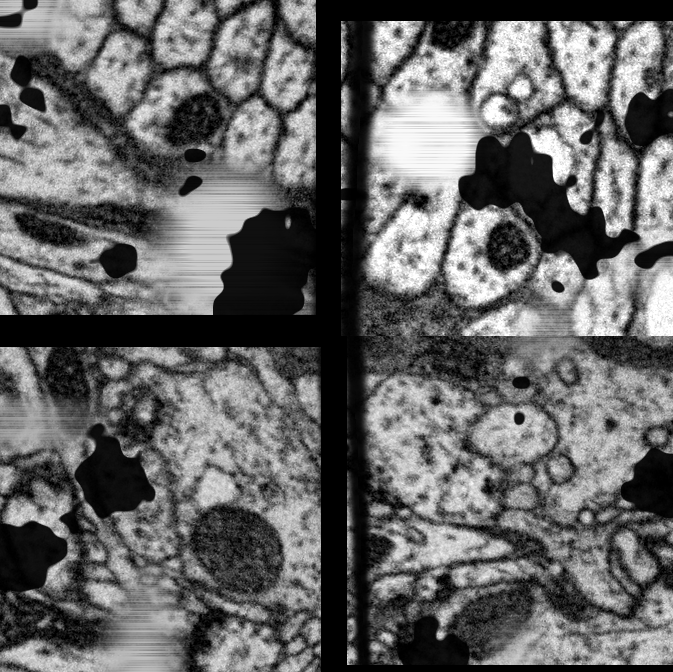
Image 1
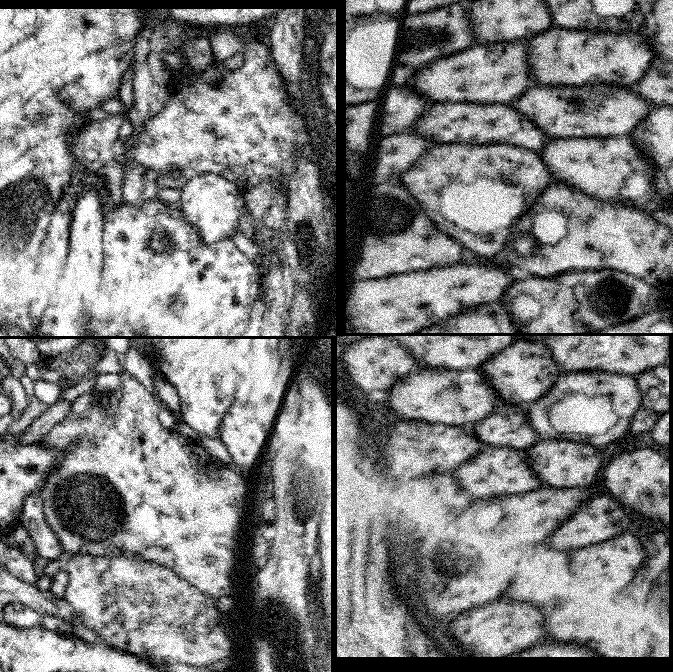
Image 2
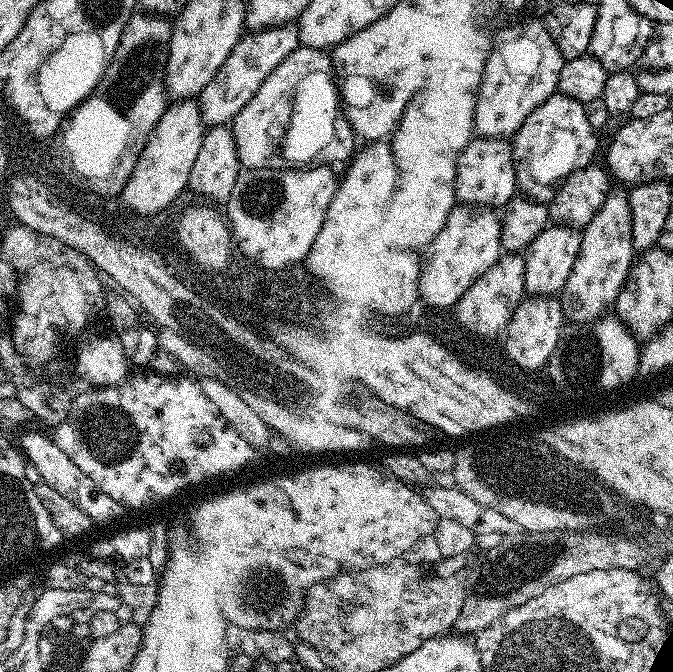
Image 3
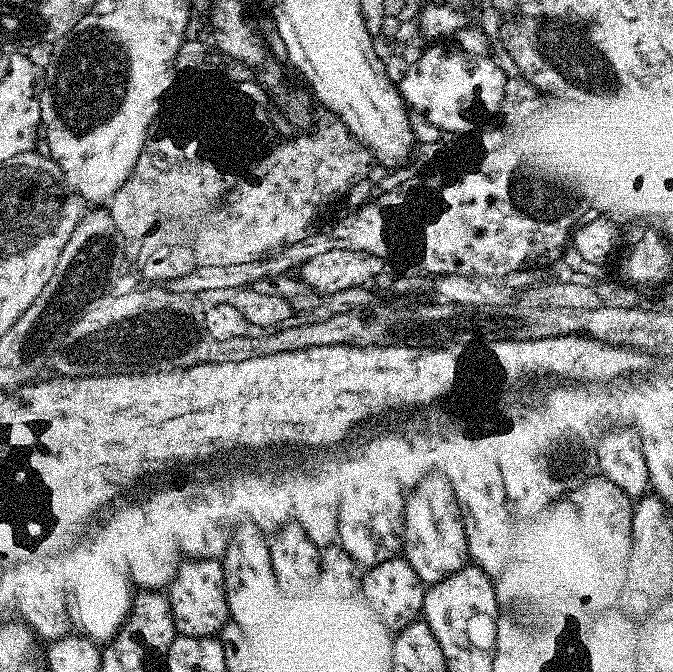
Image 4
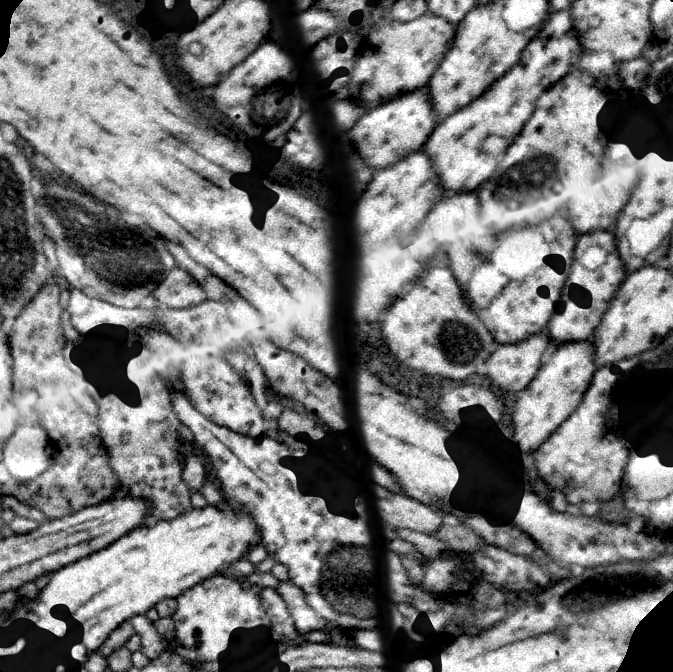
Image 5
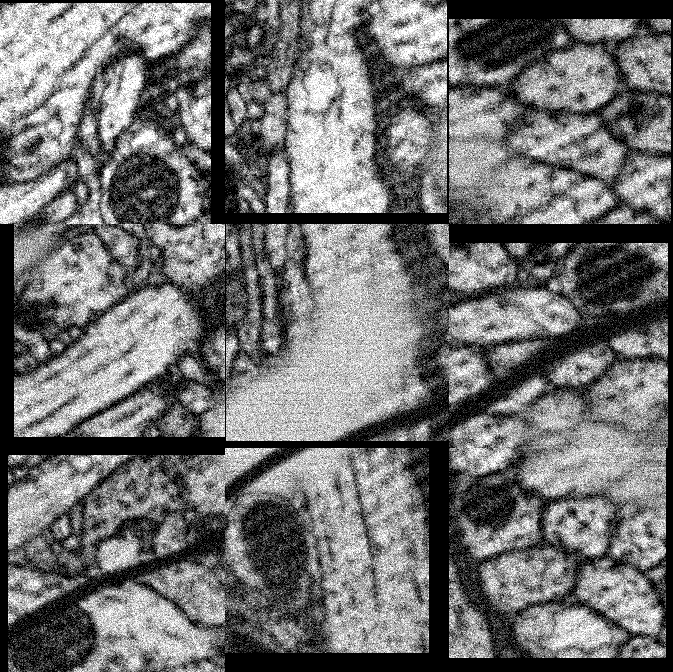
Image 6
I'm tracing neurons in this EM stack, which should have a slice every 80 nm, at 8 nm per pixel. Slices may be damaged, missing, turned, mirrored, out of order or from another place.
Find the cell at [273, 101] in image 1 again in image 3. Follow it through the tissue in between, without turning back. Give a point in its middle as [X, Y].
[550, 259]

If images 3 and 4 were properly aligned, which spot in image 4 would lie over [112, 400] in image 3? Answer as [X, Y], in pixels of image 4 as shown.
[557, 217]

